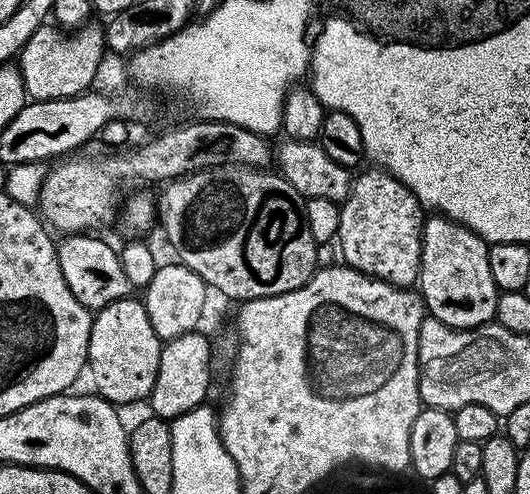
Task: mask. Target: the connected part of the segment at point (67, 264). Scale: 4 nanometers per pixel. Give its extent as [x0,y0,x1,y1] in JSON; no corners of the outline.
[58,233,133,312]

